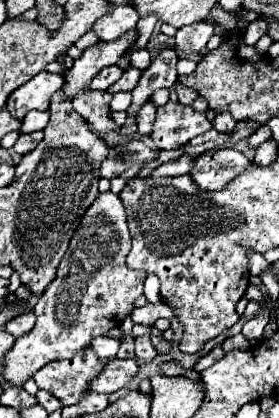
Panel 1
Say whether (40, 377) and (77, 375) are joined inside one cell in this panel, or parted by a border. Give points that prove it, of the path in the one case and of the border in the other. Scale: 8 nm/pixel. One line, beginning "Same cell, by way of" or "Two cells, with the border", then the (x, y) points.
Same cell, by way of (56, 374)

